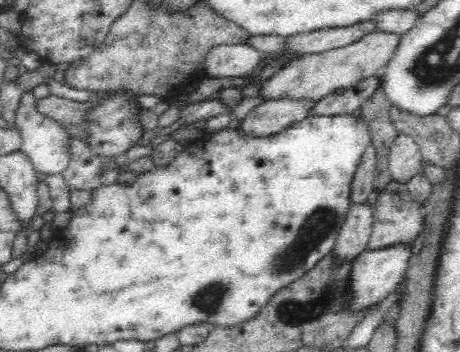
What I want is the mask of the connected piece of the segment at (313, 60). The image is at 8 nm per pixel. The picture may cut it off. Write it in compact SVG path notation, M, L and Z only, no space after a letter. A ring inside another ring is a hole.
M374 31L342 48L298 56L288 61L278 72L260 84L258 97L262 101L272 99L306 99L318 102L330 93L355 86L357 82L380 74L392 58L401 36L396 33Z

